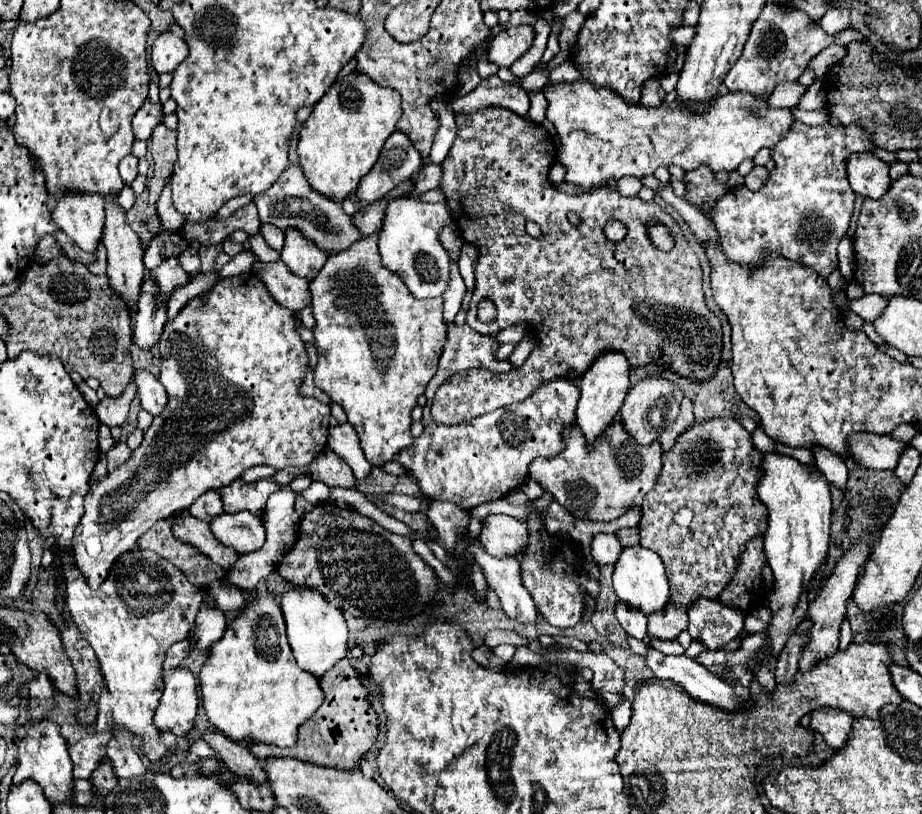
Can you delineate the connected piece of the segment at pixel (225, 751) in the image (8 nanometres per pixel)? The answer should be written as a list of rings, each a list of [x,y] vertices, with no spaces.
[[[215,727],[207,729],[203,733],[203,741],[209,743],[211,749],[223,759],[223,763],[237,775],[249,775],[251,781],[263,783],[267,779],[263,765],[257,757],[251,755],[251,751],[245,745],[235,745],[235,741],[227,741],[223,733],[215,731]]]

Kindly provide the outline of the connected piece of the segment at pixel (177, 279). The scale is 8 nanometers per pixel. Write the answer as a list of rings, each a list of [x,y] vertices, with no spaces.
[[[175,257],[165,259],[159,267],[151,269],[151,271],[155,271],[153,277],[159,277],[159,289],[167,299],[169,299],[169,295],[173,293],[173,289],[177,285],[187,283],[187,273],[179,267],[179,261]]]

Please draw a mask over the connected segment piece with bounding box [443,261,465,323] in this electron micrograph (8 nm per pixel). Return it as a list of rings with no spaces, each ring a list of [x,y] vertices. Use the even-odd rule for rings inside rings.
[[[451,261],[451,283],[447,287],[447,293],[443,293],[443,301],[445,301],[445,323],[451,323],[461,307],[461,301],[465,297],[465,283],[463,277],[459,275],[457,263]]]

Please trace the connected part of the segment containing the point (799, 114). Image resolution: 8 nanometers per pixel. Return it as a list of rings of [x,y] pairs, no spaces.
[[[795,109],[795,111],[791,111],[793,113],[793,117],[795,117],[795,121],[801,121],[801,123],[805,123],[805,125],[825,125],[825,123],[829,123],[829,113],[827,111],[801,111],[801,109]]]

